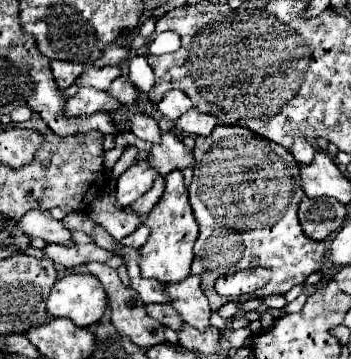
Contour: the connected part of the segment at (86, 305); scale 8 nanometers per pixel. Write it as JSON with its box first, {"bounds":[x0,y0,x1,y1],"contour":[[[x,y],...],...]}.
{"bounds":[47,274,107,326],"contour":[[[67,274],[55,282],[47,298],[47,312],[55,318],[69,318],[77,326],[95,324],[107,308],[101,282],[91,274]]]}

